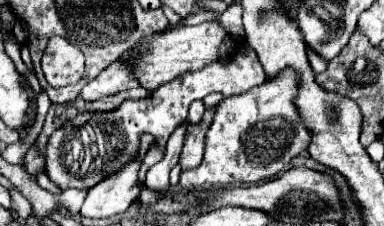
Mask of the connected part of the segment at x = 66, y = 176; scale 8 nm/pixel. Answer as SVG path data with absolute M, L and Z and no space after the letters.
M238 50L238 54L234 54L232 60L216 60L212 62L212 66L204 66L204 70L182 74L180 78L162 84L158 90L152 92L152 96L144 100L124 100L114 112L84 112L84 122L68 122L52 134L48 142L46 174L62 190L92 188L94 184L104 180L104 176L120 170L126 162L130 162L136 156L140 136L148 132L156 138L158 144L150 148L150 152L142 158L140 180L144 180L146 172L162 160L170 134L186 120L188 106L194 100L200 100L210 92L222 92L232 96L244 94L250 88L260 86L264 80L264 70L260 66L260 60L256 58L256 52L248 50L244 56L242 50Z

